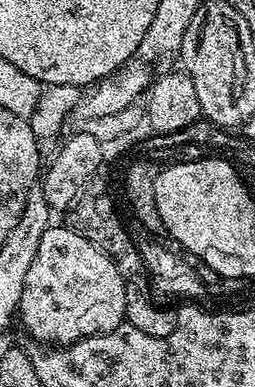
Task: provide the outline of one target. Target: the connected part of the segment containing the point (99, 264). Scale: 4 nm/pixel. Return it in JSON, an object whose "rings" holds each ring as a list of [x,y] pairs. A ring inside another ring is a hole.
{"rings":[[[53,224],[48,227],[46,232],[42,232],[42,240],[38,243],[38,252],[34,252],[34,261],[30,264],[30,269],[26,272],[26,280],[22,287],[22,296],[18,311],[18,320],[24,324],[24,330],[32,337],[31,341],[36,344],[47,344],[52,348],[69,346],[72,342],[77,342],[83,338],[89,338],[95,334],[105,334],[114,328],[118,328],[124,322],[124,313],[126,312],[126,288],[124,287],[124,278],[118,272],[118,268],[98,249],[86,236],[72,229],[66,224]]]}

